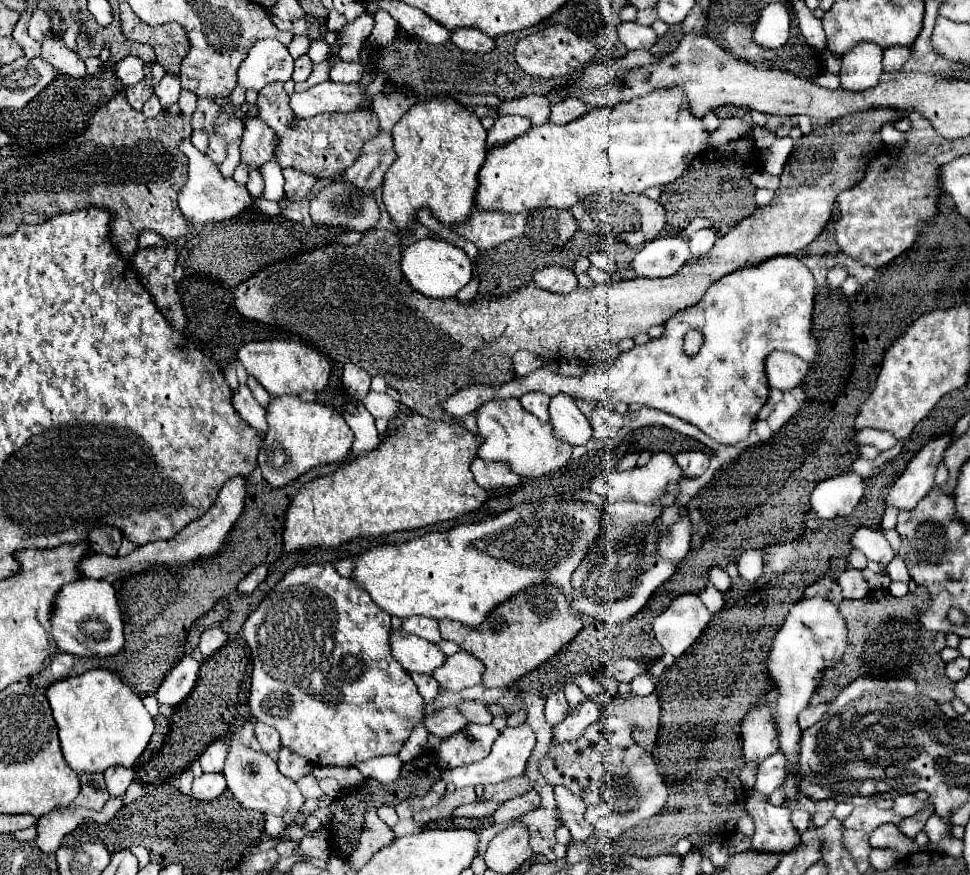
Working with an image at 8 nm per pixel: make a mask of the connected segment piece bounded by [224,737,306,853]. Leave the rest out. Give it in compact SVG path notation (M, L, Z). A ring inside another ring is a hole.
M230 737L230 753L228 753L228 759L226 759L226 765L224 765L224 777L226 777L228 789L232 791L232 795L240 801L240 805L244 809L252 809L252 811L260 811L260 813L270 813L270 815L266 815L266 823L264 823L266 839L258 847L250 849L250 853L268 851L268 849L278 845L280 833L284 833L288 823L282 817L276 817L276 815L290 813L294 817L294 825L298 825L298 827L302 827L306 823L306 817L300 815L300 809L304 805L304 797L298 791L296 783L292 779L284 777L278 771L276 763L268 755L264 755L260 751L252 751L248 747L242 747L232 737Z

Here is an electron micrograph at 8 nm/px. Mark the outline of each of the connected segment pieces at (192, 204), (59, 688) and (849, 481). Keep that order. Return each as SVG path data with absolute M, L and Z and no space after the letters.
M182 141L180 149L190 159L188 183L180 191L180 207L182 207L182 213L192 221L194 231L202 229L206 223L214 223L214 221L224 221L224 219L236 217L236 215L240 215L244 209L248 209L254 203L250 193L246 191L246 187L238 185L232 177L230 179L222 177L218 165L210 157L204 157L204 153L194 149L194 145L190 141Z
M94 669L56 681L46 689L46 697L58 725L62 755L78 775L104 773L112 765L134 767L154 733L154 721L142 699L112 671Z
M854 471L830 477L816 485L810 503L822 519L848 517L866 491L866 479Z

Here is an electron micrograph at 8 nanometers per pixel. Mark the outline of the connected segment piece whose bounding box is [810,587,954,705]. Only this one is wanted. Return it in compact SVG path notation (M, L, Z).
M918 587L914 593L898 599L888 591L870 591L862 599L844 599L840 603L840 613L848 625L848 647L832 669L824 671L816 693L812 695L812 705L832 701L848 683L862 675L872 677L910 677L918 683L918 689L936 699L938 703L948 703L954 699L954 683L946 677L946 663L940 659L940 651L946 647L946 633L932 633L920 625L916 613L930 601L930 593Z

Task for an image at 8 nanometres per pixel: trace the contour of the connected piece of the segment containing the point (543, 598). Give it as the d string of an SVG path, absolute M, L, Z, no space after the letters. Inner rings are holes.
M544 585L544 593L518 593L516 597L502 601L500 605L496 605L496 609L492 609L492 613L488 613L488 617L484 619L480 629L460 625L458 621L446 621L446 619L440 621L440 631L442 631L444 639L458 643L464 651L472 653L486 665L486 671L482 675L482 683L486 687L512 685L522 675L534 671L546 659L556 655L564 645L568 645L580 633L580 629L582 629L582 617L570 609L564 593L560 593L560 589L556 589L556 585Z

